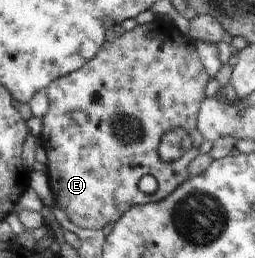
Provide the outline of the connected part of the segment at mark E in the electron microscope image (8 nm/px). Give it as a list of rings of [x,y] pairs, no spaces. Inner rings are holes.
[[[158,17],[147,24],[138,24],[134,29],[129,31],[126,30],[123,35],[120,35],[120,37],[114,39],[112,42],[105,41],[100,51],[92,59],[84,63],[82,67],[79,67],[76,71],[70,72],[68,75],[56,78],[46,88],[49,108],[46,115],[41,119],[43,124],[39,137],[41,147],[44,149],[48,159],[47,174],[50,189],[53,193],[55,203],[58,203],[58,205],[62,207],[59,216],[63,214],[74,225],[86,229],[102,230],[104,225],[114,225],[116,221],[124,215],[124,212],[128,211],[132,206],[162,201],[162,199],[168,197],[168,195],[190,177],[189,171],[187,170],[188,164],[200,154],[200,145],[205,141],[204,137],[201,135],[201,131],[197,128],[197,115],[199,114],[199,107],[205,98],[204,89],[211,80],[208,72],[204,69],[200,61],[194,44],[192,39],[186,37],[178,30],[173,21],[164,21]],[[175,127],[186,129],[189,136],[192,138],[193,146],[179,160],[173,161],[172,163],[166,163],[160,159],[158,144],[160,143],[162,135]],[[148,174],[155,177],[158,182],[158,189],[153,194],[146,194],[138,188],[138,181],[140,181],[140,178]]]

